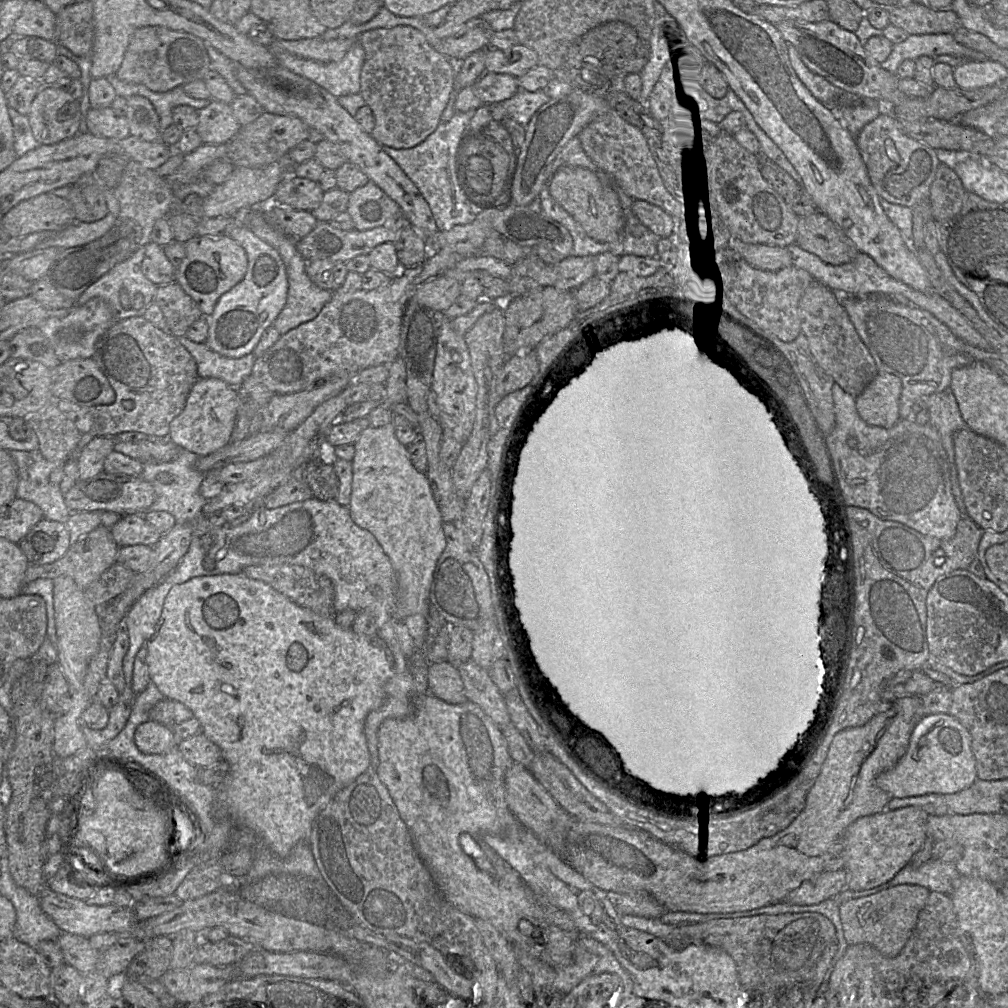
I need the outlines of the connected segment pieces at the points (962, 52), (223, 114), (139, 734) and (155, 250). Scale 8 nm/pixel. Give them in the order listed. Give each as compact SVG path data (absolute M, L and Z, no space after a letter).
M919 34L909 35L902 43L894 45L888 58L881 63L881 67L895 73L905 60L916 60L921 56L935 58L940 55L950 55L973 61L988 59L983 53L957 42L953 34Z
M214 99L198 112L196 132L202 144L227 144L239 131L240 124L235 119L229 104Z
M151 720L136 729L134 739L137 748L146 755L168 753L179 742L172 728Z
M151 241L145 248L142 273L157 286L175 282L177 269L168 260L163 247Z

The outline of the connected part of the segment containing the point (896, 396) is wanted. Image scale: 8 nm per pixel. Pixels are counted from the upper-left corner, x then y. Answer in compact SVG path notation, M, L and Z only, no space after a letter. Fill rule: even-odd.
M878 373L856 399L856 409L868 425L893 427L900 419L902 382L893 374Z

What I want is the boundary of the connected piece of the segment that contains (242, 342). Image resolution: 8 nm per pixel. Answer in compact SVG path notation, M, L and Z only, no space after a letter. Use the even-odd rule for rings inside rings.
M237 225L229 234L246 252L248 266L243 279L224 293L209 317L209 331L205 344L213 351L229 357L241 358L251 353L267 329L283 309L288 294L288 278L283 260L276 249L258 238L247 226Z

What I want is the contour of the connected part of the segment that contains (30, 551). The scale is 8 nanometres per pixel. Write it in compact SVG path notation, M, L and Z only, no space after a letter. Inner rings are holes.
M43 518L18 543L29 564L49 564L61 559L69 550L67 525Z

